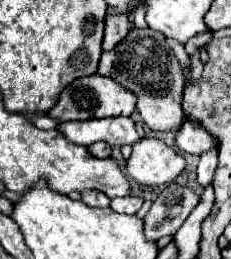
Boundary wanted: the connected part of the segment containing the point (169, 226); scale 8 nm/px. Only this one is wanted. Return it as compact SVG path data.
M186 185L166 187L154 201L148 215L144 217L146 239L156 241L164 235L174 235L198 203L200 197L190 187Z

